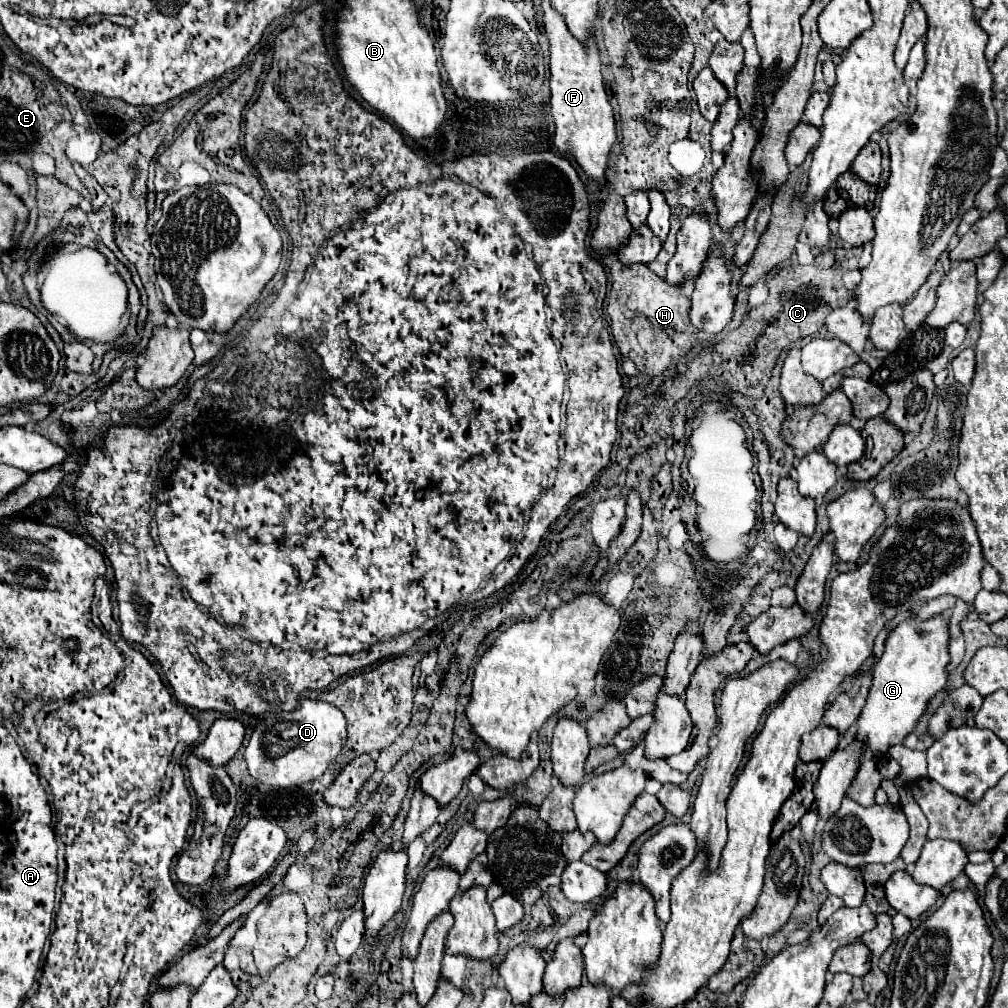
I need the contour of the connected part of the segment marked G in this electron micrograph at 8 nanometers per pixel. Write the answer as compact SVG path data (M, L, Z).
M914 611L888 635L884 653L872 671L872 687L858 719L856 737L866 741L868 751L886 753L890 745L902 743L904 737L914 729L916 721L926 709L928 699L946 685L946 665L950 663L948 643L948 619L934 615L926 621L918 621Z

